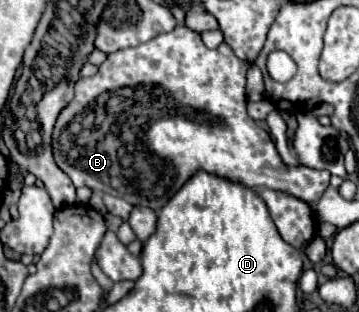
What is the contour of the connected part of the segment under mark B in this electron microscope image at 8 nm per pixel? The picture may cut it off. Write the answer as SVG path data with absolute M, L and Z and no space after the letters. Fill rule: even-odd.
M183 24L135 48L117 50L95 76L77 80L75 98L61 110L53 128L55 164L77 188L105 188L155 212L199 168L249 188L267 186L301 200L319 200L331 174L307 166L289 168L281 160L271 136L245 112L247 68L227 44L209 50L197 32ZM139 86L151 86L151 100L135 98ZM121 88L133 88L133 98L119 100Z

